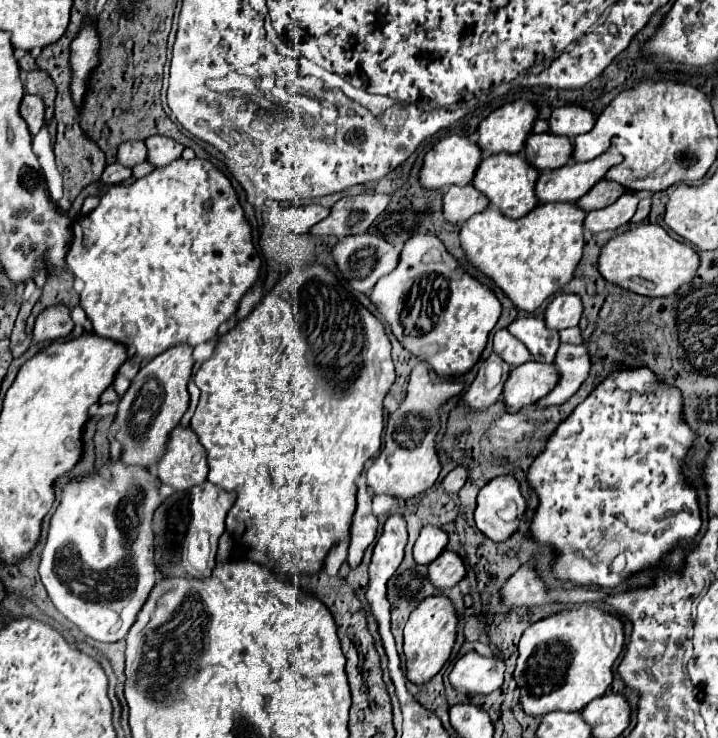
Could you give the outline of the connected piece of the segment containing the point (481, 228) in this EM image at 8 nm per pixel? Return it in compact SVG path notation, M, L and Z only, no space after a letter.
M543 203L529 215L513 221L499 209L487 207L461 227L461 247L467 259L495 281L515 307L531 313L573 277L583 255L585 215L575 203Z

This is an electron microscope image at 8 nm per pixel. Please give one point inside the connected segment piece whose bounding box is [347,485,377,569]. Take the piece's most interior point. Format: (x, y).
(364, 525)

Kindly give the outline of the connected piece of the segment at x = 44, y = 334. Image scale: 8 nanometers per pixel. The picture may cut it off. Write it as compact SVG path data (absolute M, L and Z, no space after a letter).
M57 305L57 307L49 307L45 311L39 313L37 321L35 321L35 329L33 329L33 341L41 343L41 341L55 341L55 339L63 339L71 333L73 329L73 319L71 319L71 309L65 305Z

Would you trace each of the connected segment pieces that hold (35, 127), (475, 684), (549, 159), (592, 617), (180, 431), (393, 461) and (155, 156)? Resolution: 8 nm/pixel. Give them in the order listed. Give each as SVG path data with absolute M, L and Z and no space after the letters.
M25 95L21 101L21 117L29 127L31 135L37 135L39 129L45 125L45 105L43 99L37 95Z
M471 651L455 663L449 679L457 691L473 697L475 693L489 695L499 689L503 685L503 673L505 663L499 657L483 657Z
M553 133L531 135L527 139L525 153L539 171L557 169L569 161L569 155L573 153L573 141L569 141L569 137Z
M575 605L531 623L519 641L519 659L513 673L521 691L521 705L525 713L545 715L551 711L581 711L587 703L601 697L613 683L613 663L621 655L623 643L623 621L595 605Z
M181 423L171 431L167 451L157 461L157 475L179 491L201 485L207 479L207 455L197 435Z
M417 363L409 375L407 395L399 409L389 415L383 451L367 467L367 485L373 493L389 493L399 499L409 499L435 485L441 463L435 447L435 437L441 429L439 409L453 397L461 395L463 381L433 381L429 367Z
M153 135L149 139L145 139L145 145L149 149L149 155L147 155L147 161L153 163L155 167L163 167L163 165L169 165L171 161L179 159L181 153L183 153L183 145L169 139L169 137L161 137L161 135Z

